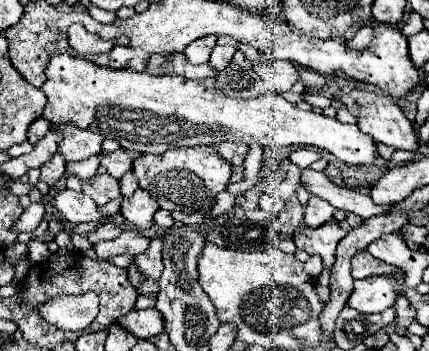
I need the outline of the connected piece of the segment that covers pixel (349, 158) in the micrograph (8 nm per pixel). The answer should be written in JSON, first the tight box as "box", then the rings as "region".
{"box":[41,54,379,164],"region":[[[55,54],[45,70],[47,82],[41,88],[47,96],[47,106],[43,118],[51,124],[75,124],[83,130],[101,134],[103,138],[117,140],[121,148],[141,150],[143,154],[161,154],[181,146],[213,146],[219,142],[235,144],[259,144],[259,146],[317,146],[327,150],[335,158],[347,164],[373,164],[379,160],[375,150],[375,140],[363,134],[357,126],[343,124],[337,118],[329,118],[317,112],[305,112],[295,104],[287,102],[283,96],[261,96],[255,100],[227,98],[217,90],[215,76],[203,80],[187,80],[183,76],[153,76],[149,72],[133,70],[113,70],[97,66],[89,60],[75,58],[71,54]]]}

